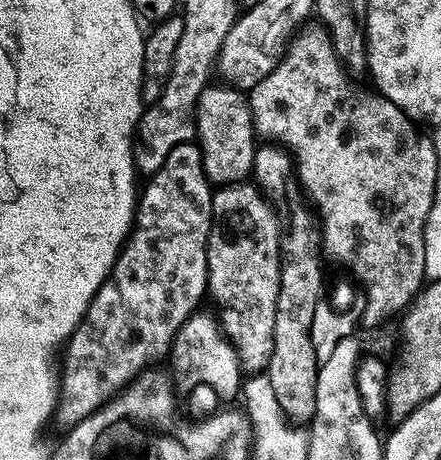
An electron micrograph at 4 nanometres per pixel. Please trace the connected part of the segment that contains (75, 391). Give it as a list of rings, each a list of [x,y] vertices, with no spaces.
[[[185,141],[176,147],[172,147],[172,152],[169,153],[168,159],[164,159],[164,167],[160,167],[160,171],[156,171],[153,177],[149,178],[145,184],[146,190],[143,193],[141,190],[136,201],[134,224],[130,230],[130,235],[122,244],[122,249],[118,252],[118,258],[113,269],[110,270],[109,277],[100,287],[100,291],[96,291],[96,295],[90,300],[90,306],[84,315],[84,319],[78,324],[76,331],[72,331],[72,335],[65,341],[64,348],[60,353],[62,369],[60,365],[60,380],[56,385],[56,393],[61,404],[57,406],[56,417],[57,420],[62,420],[66,427],[77,425],[79,421],[90,416],[95,409],[105,405],[107,401],[113,401],[135,377],[145,373],[147,369],[157,366],[159,364],[157,361],[169,354],[174,337],[180,331],[180,327],[201,306],[198,304],[201,303],[202,297],[204,301],[208,293],[206,288],[206,244],[210,234],[210,222],[214,220],[214,212],[212,211],[212,186],[210,180],[206,177],[202,153],[198,150],[197,144],[194,141]]]

